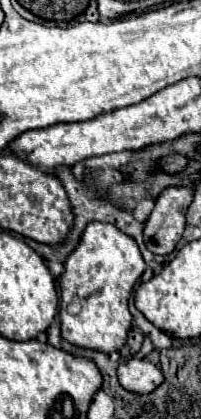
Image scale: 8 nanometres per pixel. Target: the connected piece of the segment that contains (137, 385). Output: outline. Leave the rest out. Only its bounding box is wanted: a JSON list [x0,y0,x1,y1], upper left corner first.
[117,358,165,394]

